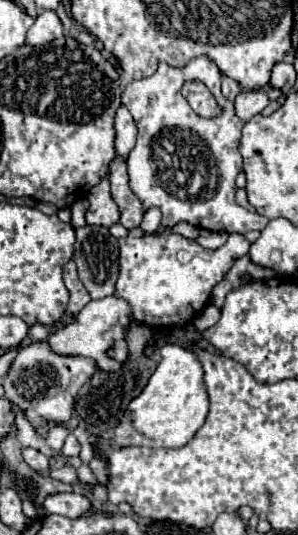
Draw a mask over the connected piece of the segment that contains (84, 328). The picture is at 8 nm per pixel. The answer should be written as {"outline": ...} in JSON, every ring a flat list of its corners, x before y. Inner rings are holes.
{"outline":[[104,297,98,301,90,301,76,317,72,323,64,325,62,329,58,329,56,333,52,333,48,337,48,345,54,353,64,355,64,357,90,357,96,361,98,371,116,371,122,365,118,361,112,361,106,355,106,349,124,337,126,333,126,325,130,323,130,307,124,299,118,297]]}

